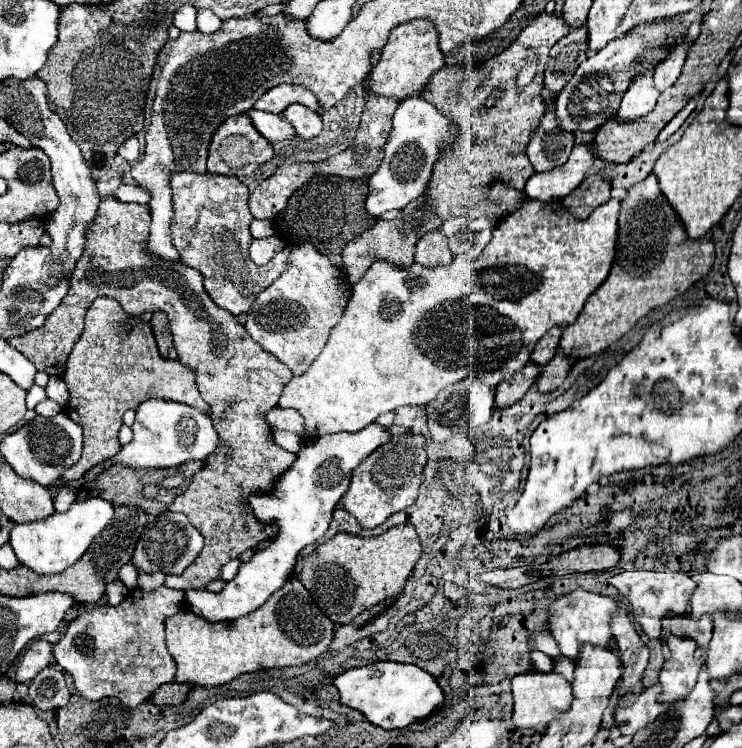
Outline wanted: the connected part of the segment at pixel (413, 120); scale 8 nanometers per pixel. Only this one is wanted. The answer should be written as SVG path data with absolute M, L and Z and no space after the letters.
M423 96L405 98L393 116L393 130L389 142L385 146L385 158L379 170L369 178L369 196L367 196L367 212L371 216L379 216L385 210L401 210L411 200L421 196L429 184L435 162L441 152L453 144L459 136L459 128L445 118L431 102L423 100Z

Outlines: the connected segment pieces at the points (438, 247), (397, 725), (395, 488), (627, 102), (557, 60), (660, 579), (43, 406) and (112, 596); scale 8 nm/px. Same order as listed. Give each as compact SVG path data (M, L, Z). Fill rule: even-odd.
M433 230L433 232L425 234L417 242L415 262L421 264L421 266L425 266L425 268L445 266L445 264L453 262L453 256L451 256L449 248L445 248L445 238L441 236L439 230Z
M375 662L361 668L351 668L333 678L339 692L339 702L359 710L371 724L383 730L401 730L413 722L427 718L437 706L443 704L443 690L425 670L413 664Z
M397 434L377 452L367 456L351 474L351 486L343 496L343 508L349 510L363 528L383 524L391 514L411 506L417 500L423 482L423 466L427 464L427 440L423 434Z
M653 72L637 74L629 88L625 90L625 96L621 100L621 106L617 110L617 120L639 120L641 116L649 114L655 108L657 102L657 88L653 84Z
M585 26L573 28L551 48L549 64L545 72L545 88L553 90L553 98L569 82L577 66L587 58L587 50L589 50L587 36L589 30Z
M627 570L627 572L619 572L615 576L609 576L607 582L611 586L615 586L619 590L619 594L629 600L635 622L641 624L643 632L649 638L661 638L661 620L665 616L671 616L671 614L673 616L683 616L683 614L689 612L689 596L691 596L693 586L695 586L695 582L691 580L689 574L683 580L685 584L673 586L673 570ZM627 582L631 584L629 594L621 592L621 586L625 586Z
M43 400L43 402L39 402L35 406L35 412L41 414L41 416L55 416L55 414L61 412L61 406L57 402L53 402L53 400Z
M115 580L115 582L111 582L111 584L107 586L105 596L107 596L107 602L109 602L111 606L117 606L117 604L121 604L123 598L127 596L127 588L123 586L121 580Z

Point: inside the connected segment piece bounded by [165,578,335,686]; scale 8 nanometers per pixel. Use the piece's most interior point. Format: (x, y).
(288, 630)

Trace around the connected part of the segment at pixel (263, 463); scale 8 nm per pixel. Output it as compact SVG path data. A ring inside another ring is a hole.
M113 196L101 198L99 208L97 208L97 216L93 218L93 222L89 224L89 230L85 234L83 254L77 260L75 270L71 274L67 296L63 298L59 308L47 316L43 328L33 330L21 338L13 338L13 340L9 340L9 344L15 350L19 350L27 360L31 360L37 370L47 372L49 376L63 376L65 366L67 366L67 358L69 358L75 342L79 340L79 336L83 332L85 314L87 314L87 310L95 298L113 296L123 308L127 308L129 314L137 314L137 316L141 316L143 312L157 312L157 310L163 310L167 314L169 324L171 324L169 328L173 332L177 332L177 340L173 340L173 346L175 346L177 356L179 356L177 360L183 366L195 370L197 388L199 388L203 400L209 404L209 408L211 408L209 418L213 420L213 428L221 436L219 438L221 444L215 448L213 454L209 454L203 470L191 478L187 492L177 496L165 508L165 512L183 512L189 518L189 522L205 538L205 546L199 552L199 556L195 558L195 562L181 576L167 576L165 586L177 588L177 590L189 590L189 588L199 590L199 588L205 588L207 582L219 578L221 568L229 560L241 556L245 550L257 548L259 542L267 542L277 530L275 526L261 524L253 516L253 510L247 504L247 496L251 492L267 492L275 484L277 476L281 476L281 472L285 472L295 460L295 454L283 450L281 446L277 446L273 442L271 428L265 420L267 412L277 408L279 396L281 396L285 384L289 384L289 380L293 378L293 374L271 352L263 350L245 332L245 328L237 322L237 318L233 314L219 308L209 298L209 294L203 288L203 276L197 270L193 270L181 262L163 260L163 258L155 256L147 250L145 242L149 238L149 224L151 224L151 214L149 214L149 208L145 204L121 204L119 200L113 200Z

